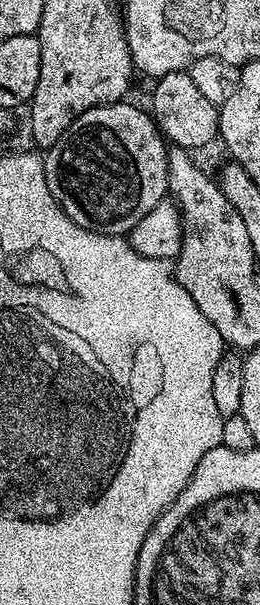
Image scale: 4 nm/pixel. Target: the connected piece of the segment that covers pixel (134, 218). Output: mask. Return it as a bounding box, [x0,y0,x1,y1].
[42,102,169,236]

